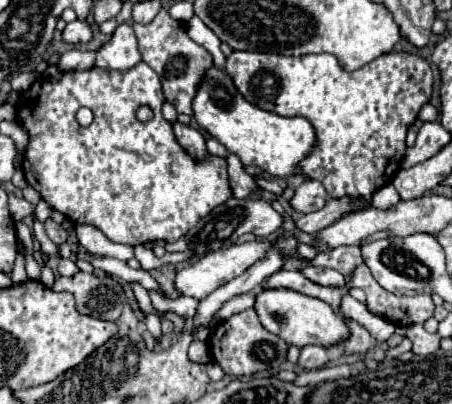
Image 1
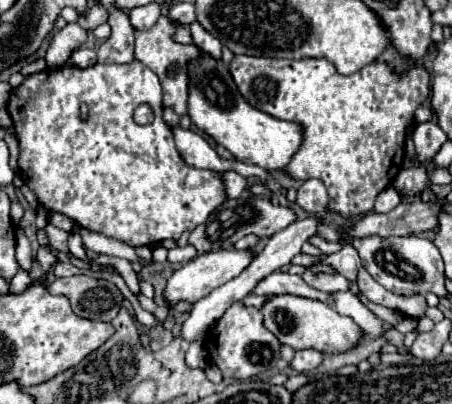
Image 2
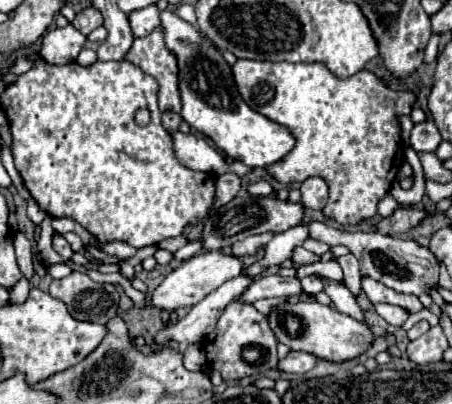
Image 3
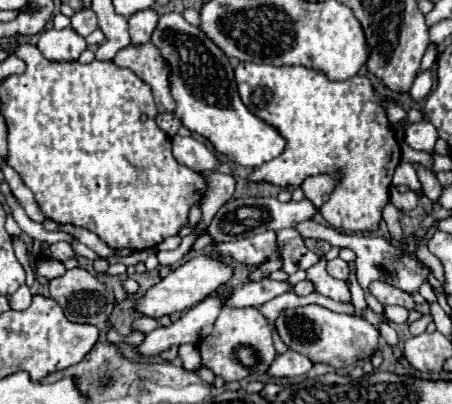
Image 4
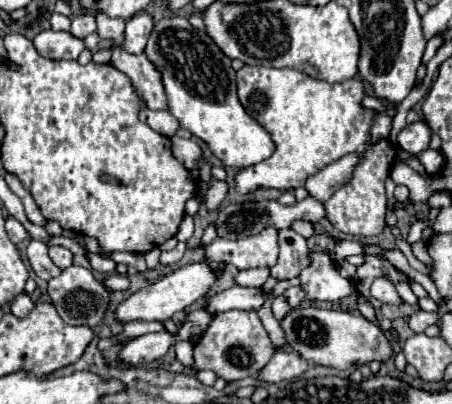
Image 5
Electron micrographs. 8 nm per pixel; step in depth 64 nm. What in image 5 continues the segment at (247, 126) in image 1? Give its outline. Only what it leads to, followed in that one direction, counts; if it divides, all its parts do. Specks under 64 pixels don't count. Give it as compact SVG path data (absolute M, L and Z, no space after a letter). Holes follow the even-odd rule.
M166 16L156 22L146 54L162 72L170 112L178 118L182 128L202 138L224 166L248 168L272 156L276 150L272 136L248 116L238 100L232 60L224 56L206 32L192 28L182 16Z

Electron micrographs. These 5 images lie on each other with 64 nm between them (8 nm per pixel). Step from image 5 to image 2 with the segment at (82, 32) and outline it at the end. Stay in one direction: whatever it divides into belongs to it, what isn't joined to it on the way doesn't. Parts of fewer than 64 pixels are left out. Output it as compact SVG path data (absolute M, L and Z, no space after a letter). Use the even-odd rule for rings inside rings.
M94 4L84 16L78 18L78 24L86 30L94 30L98 24L104 24L108 20L108 8L104 8L102 4Z

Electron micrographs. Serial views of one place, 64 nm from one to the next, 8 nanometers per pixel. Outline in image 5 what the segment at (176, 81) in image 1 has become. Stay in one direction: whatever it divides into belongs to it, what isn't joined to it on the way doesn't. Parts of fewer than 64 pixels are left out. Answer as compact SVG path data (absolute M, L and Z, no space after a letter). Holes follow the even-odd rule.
M114 48L110 62L114 68L130 76L134 88L146 100L150 110L168 110L160 72L156 72L156 66L148 60L148 56L144 56L144 52L140 56L132 56L130 52L124 52L124 48Z

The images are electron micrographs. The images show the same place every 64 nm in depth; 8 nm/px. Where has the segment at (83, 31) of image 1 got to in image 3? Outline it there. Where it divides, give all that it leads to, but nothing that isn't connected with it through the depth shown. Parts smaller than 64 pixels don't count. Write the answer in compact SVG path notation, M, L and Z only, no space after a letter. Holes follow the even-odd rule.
M68 24L66 28L56 28L44 36L40 56L48 64L70 64L74 62L84 44L84 34Z

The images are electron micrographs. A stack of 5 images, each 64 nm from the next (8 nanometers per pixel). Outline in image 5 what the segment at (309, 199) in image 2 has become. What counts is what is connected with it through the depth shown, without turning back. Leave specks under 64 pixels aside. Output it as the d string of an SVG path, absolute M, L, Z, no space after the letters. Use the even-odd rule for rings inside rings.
M350 154L340 158L338 162L326 166L324 170L320 170L318 174L310 176L304 184L304 188L308 190L308 194L320 202L326 202L338 188L342 188L352 174L352 168L356 166L358 156Z

